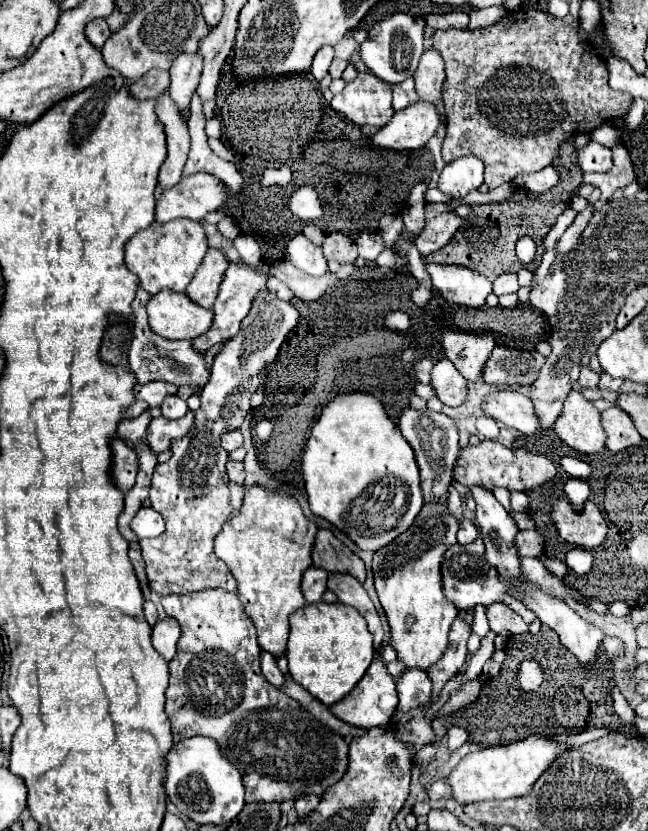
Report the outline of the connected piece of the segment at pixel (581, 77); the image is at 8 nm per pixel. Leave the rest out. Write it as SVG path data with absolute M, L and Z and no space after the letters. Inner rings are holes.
M526 6L474 32L456 28L436 30L432 46L442 54L446 66L446 80L442 86L448 118L446 140L442 144L444 162L472 154L486 166L486 184L496 188L504 182L512 182L518 174L538 172L550 166L558 156L560 144L572 134L588 134L604 120L626 116L632 106L632 96L608 86L606 62L596 56L594 48L578 34L578 28L580 20L574 16L556 18Z

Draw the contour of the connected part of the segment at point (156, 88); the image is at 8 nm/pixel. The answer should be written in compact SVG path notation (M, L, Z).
M150 70L140 80L132 82L128 86L128 92L134 100L156 98L160 92L164 92L164 88L168 88L168 80L168 70Z

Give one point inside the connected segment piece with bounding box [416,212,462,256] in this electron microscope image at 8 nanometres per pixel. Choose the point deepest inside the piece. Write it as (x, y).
(438, 232)

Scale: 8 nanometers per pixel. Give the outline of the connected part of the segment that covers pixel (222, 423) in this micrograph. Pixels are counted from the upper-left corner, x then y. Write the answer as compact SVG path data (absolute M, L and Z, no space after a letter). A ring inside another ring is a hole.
M268 288L260 290L248 316L240 324L240 332L226 342L214 358L212 376L200 394L202 404L194 412L194 426L184 438L172 442L172 458L156 464L150 484L150 502L166 520L166 532L158 538L140 540L140 548L150 588L158 596L204 588L236 592L236 582L228 566L218 560L212 550L216 534L228 516L240 508L244 496L244 488L226 476L228 452L220 448L220 434L240 428L250 410L250 398L260 386L260 372L274 362L278 348L296 324L298 310L290 302L278 300Z

